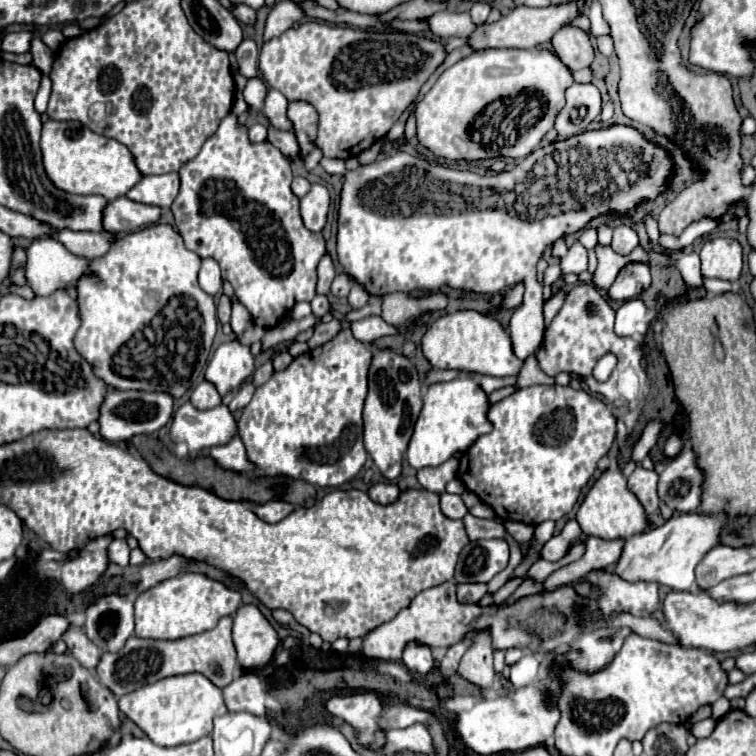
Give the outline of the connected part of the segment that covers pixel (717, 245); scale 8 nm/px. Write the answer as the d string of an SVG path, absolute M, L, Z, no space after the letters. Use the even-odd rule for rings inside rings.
M713 238L701 248L701 272L705 278L737 280L743 268L743 250L735 238Z

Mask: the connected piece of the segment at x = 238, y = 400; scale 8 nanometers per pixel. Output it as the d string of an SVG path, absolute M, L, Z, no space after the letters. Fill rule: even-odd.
M245 382L245 384L243 384L239 390L237 390L235 398L231 400L231 404L229 404L229 410L231 410L231 412L235 412L237 408L245 408L245 406L249 404L249 400L251 400L253 392L255 392L255 386L253 386L251 382Z

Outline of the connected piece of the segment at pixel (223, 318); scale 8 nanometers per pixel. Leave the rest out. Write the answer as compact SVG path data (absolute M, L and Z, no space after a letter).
M227 296L219 298L219 306L217 306L217 314L219 314L219 322L227 324L229 322L229 314L231 314L231 304Z

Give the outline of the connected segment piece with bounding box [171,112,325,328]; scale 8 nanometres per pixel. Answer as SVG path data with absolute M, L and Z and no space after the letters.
M233 112L223 118L219 130L203 144L199 156L179 170L181 190L171 212L185 246L201 258L215 258L223 278L231 282L237 298L253 316L253 322L271 328L279 324L297 302L309 302L315 296L317 262L325 254L325 240L321 232L311 232L301 222L299 198L291 192L293 176L287 158L269 140L261 144L251 142L247 130L249 128L239 124Z

